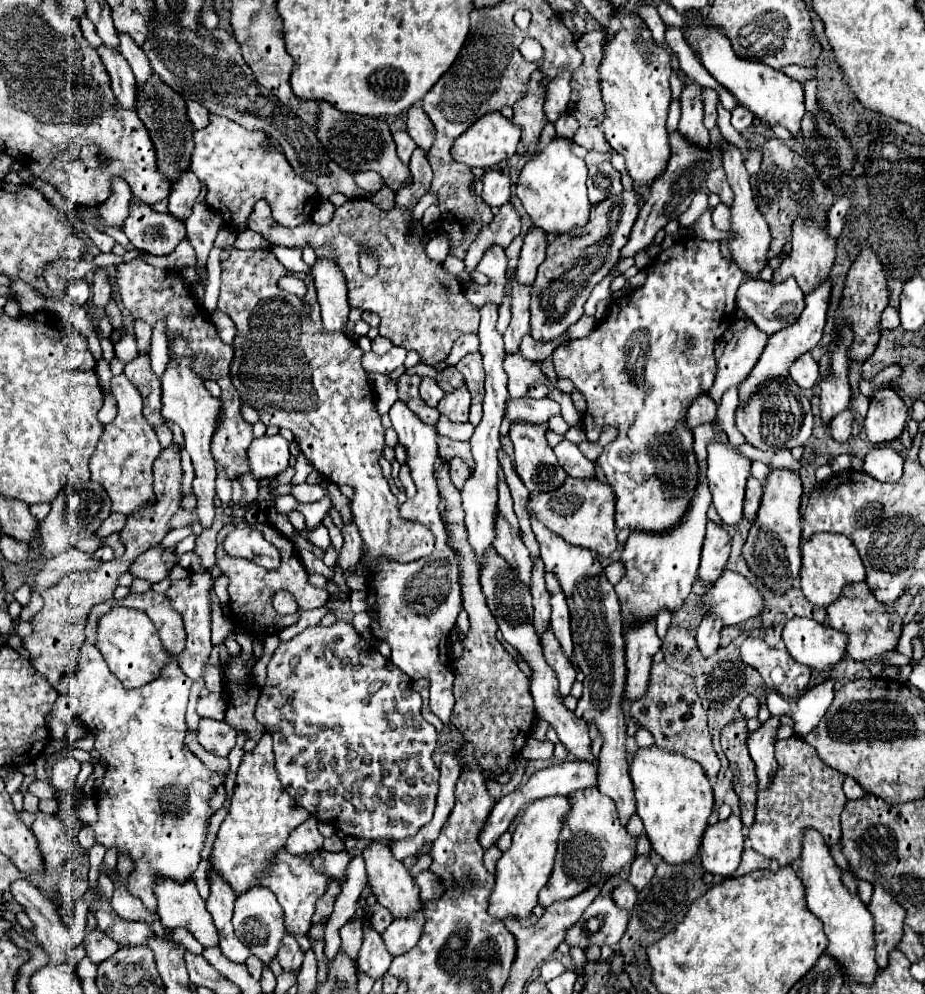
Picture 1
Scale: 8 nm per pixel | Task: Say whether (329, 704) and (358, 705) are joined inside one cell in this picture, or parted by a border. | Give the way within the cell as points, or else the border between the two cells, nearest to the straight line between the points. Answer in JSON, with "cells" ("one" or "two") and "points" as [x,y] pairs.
{"cells":"one","points":[[344,711]]}

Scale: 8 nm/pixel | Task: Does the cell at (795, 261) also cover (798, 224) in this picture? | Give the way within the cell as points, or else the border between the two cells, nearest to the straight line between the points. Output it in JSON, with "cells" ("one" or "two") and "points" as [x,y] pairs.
{"cells":"one","points":[[802,243]]}

